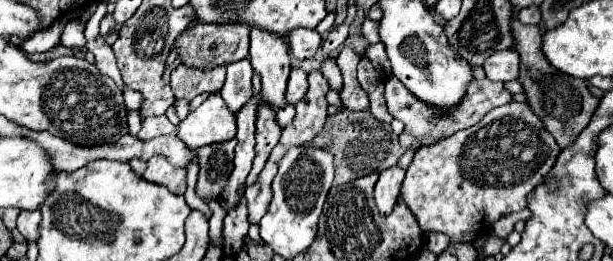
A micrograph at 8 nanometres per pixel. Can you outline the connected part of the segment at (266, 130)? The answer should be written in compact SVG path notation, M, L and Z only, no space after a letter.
M264 100L258 102L258 110L256 110L256 158L254 158L254 166L252 172L246 179L246 186L251 186L256 182L258 174L262 172L272 148L278 144L282 128L276 122L276 110L272 106L268 106Z

